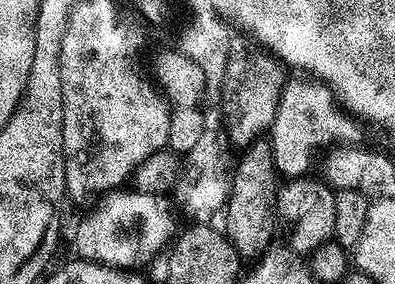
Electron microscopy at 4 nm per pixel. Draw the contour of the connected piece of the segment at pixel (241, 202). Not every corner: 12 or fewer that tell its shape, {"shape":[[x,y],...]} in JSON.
{"shape":[[271,140],[242,148],[225,200],[240,256],[271,239],[277,195]]}

